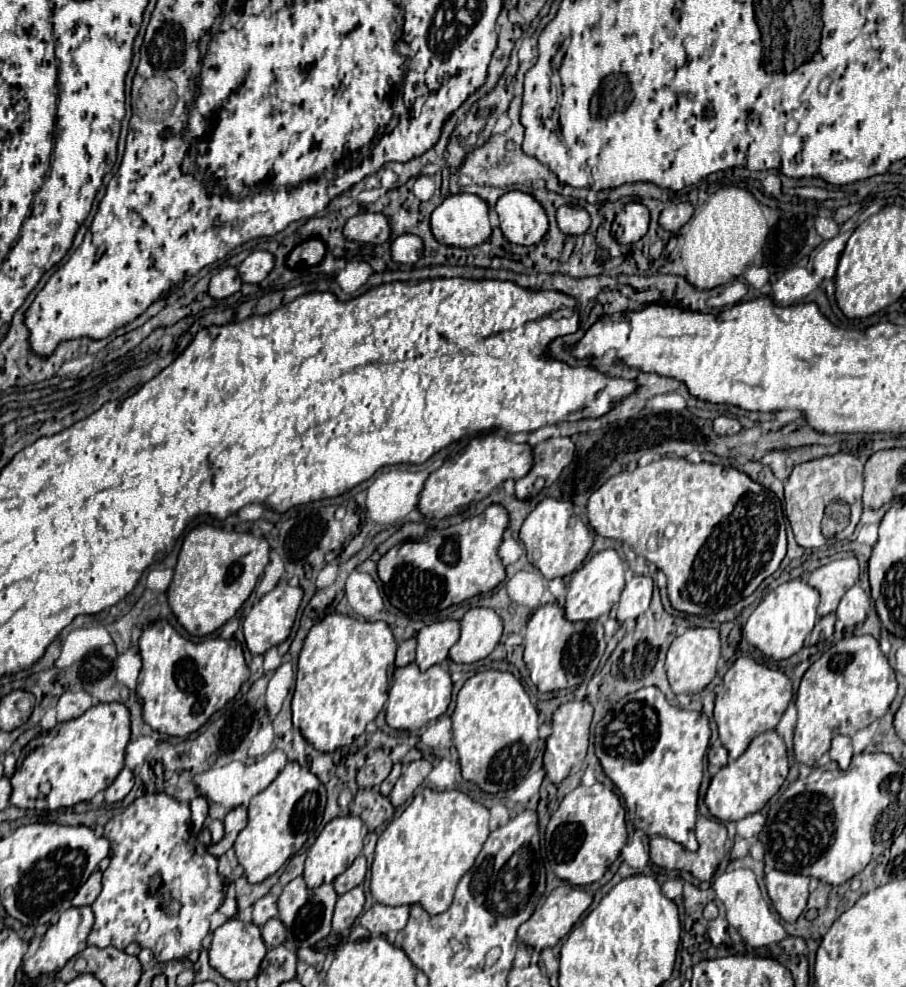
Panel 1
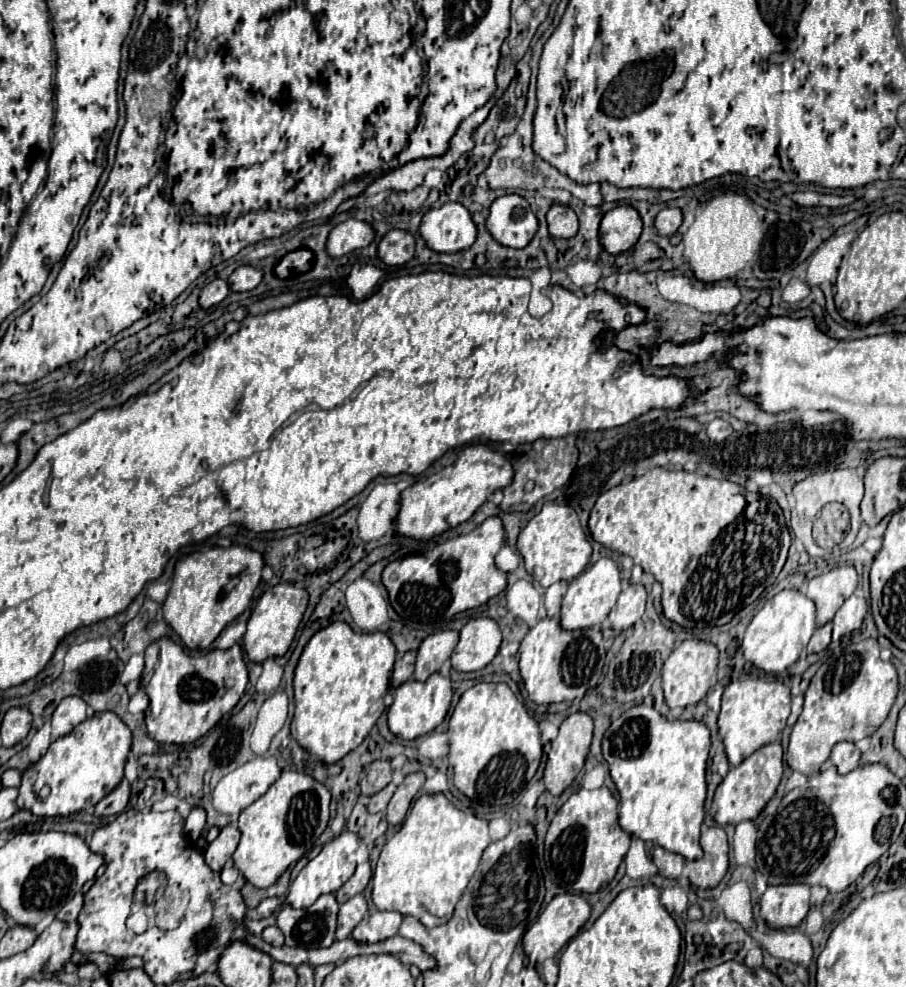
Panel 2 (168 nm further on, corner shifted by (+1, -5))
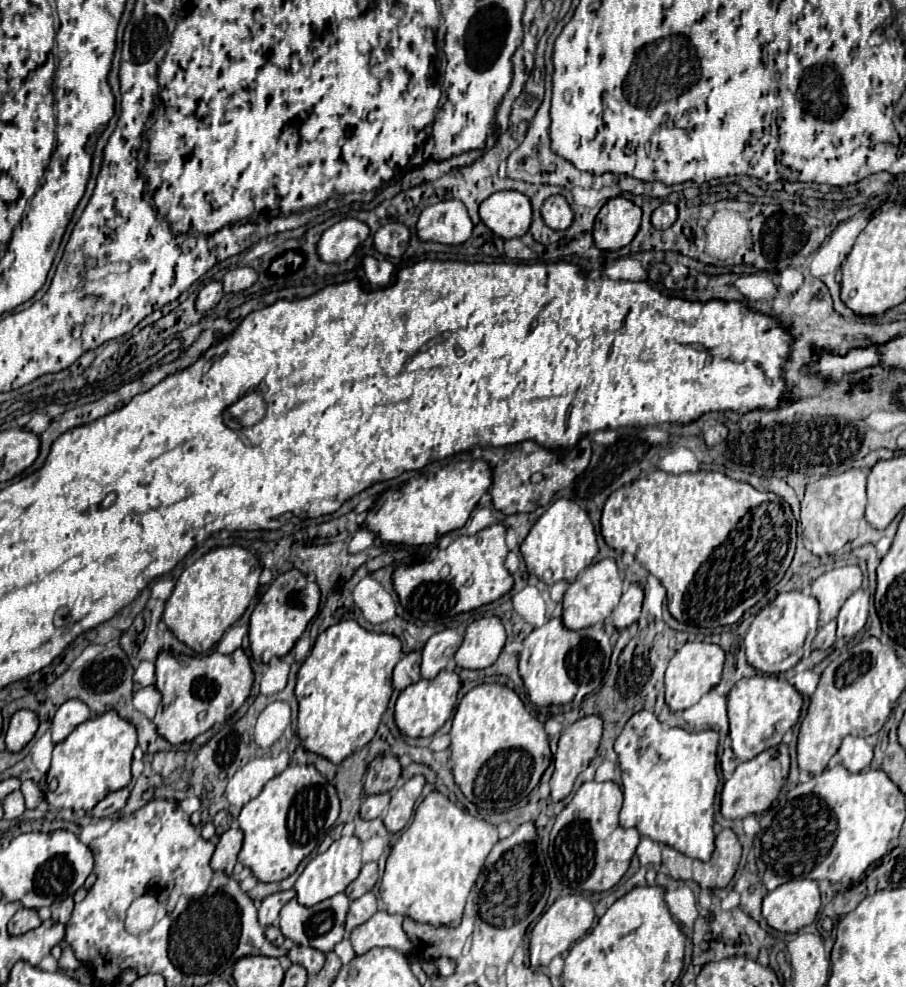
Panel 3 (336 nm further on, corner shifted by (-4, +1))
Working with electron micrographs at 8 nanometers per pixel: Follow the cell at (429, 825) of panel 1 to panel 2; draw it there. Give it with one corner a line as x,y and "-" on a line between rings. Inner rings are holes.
423,794
419,796
419,800
413,804
411,812
407,814
405,822
401,824
401,830
393,836
393,840
387,840
387,844
383,846
381,850
381,856
379,856
379,862
377,862
377,868
375,868
375,874
373,874
373,902
377,906
377,910
395,910
403,916
415,916
423,926
427,928
433,928
433,926
439,926
439,924
445,924
451,916
453,916
453,910
455,910
455,904
461,900
471,876
475,874
477,866
479,866
479,860
481,860
481,854
483,850
491,844
491,838
489,838
489,828
487,828
487,820
481,820
473,814
467,814
467,812
461,812
457,810
443,794

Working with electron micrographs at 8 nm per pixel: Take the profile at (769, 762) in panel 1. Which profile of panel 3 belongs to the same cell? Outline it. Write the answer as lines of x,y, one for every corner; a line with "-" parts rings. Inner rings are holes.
782,742
778,746
772,746
764,752
760,752
756,758
738,764
732,778
722,788
722,816
724,818
746,818
748,814
762,814
770,808
770,804
776,800
780,788
784,786
788,778
790,758
788,758
788,746

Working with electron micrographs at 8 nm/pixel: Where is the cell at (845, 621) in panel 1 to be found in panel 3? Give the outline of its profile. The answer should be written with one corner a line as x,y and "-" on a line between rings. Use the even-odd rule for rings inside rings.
856,590
846,604
840,608
838,614
838,636
850,640
856,632
860,632
868,618
868,592

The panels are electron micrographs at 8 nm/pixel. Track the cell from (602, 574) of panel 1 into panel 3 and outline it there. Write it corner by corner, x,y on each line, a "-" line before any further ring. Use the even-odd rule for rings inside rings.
604,558
592,566
588,566
566,590
564,594
564,614
562,622
570,630
582,630
594,626
596,622
604,622
612,610
616,608
622,596
622,576
618,572
614,558

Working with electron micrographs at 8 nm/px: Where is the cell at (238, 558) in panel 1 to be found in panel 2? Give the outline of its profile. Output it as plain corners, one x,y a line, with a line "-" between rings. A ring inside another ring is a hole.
245,546
211,548
185,556
175,566
169,596
163,602
165,622
179,634
189,650
209,648
219,632
249,606
263,566
263,556

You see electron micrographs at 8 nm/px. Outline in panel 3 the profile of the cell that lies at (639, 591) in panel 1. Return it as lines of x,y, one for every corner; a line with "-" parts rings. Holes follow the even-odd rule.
630,584
626,588
626,592
620,598
620,604
612,612
612,620
618,630
628,628
630,624
634,624
640,618
642,598
644,598
644,588
640,584

